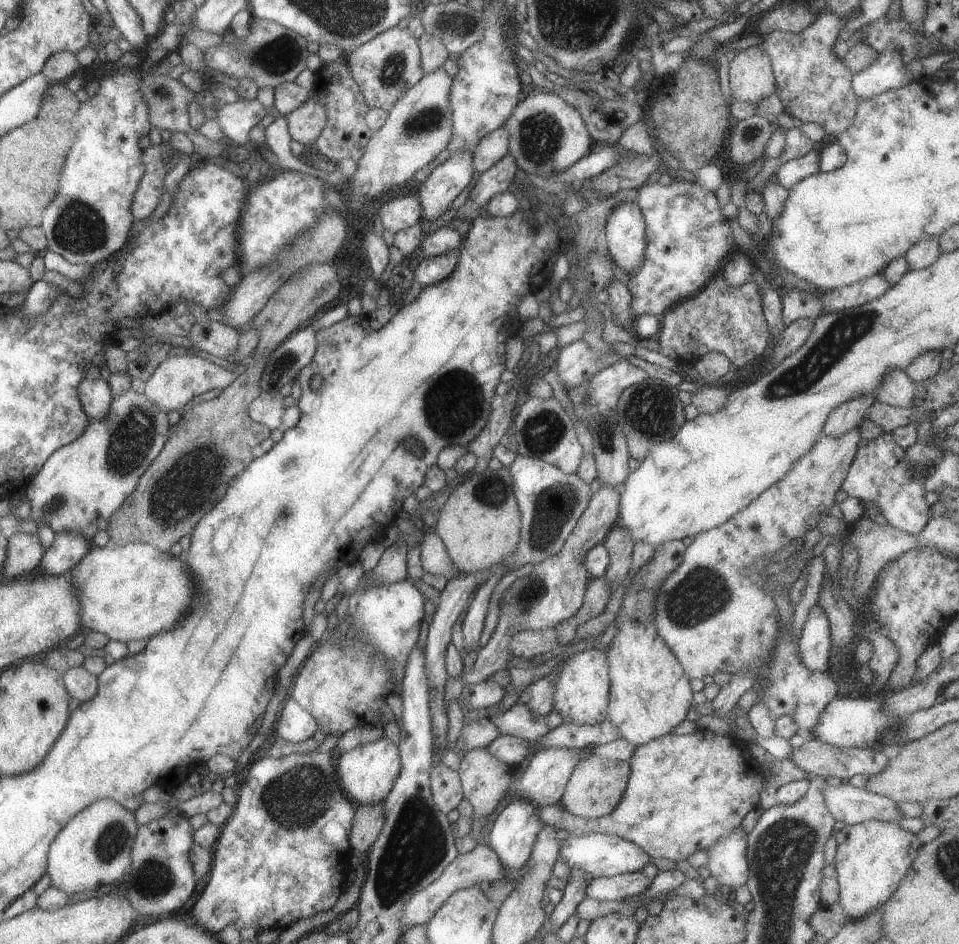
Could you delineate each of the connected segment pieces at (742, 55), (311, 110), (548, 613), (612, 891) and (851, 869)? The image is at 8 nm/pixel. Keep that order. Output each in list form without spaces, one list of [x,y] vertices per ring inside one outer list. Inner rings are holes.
[[[758,46],[737,52],[730,63],[728,76],[734,100],[758,103],[776,92],[770,57]]]
[[[312,94],[306,103],[286,115],[286,118],[293,140],[314,151],[314,144],[327,123],[325,106]]]
[[[602,485],[591,496],[586,510],[578,519],[562,550],[557,555],[537,563],[531,574],[519,578],[503,592],[497,626],[500,632],[508,632],[513,636],[520,631],[557,625],[563,620],[572,621],[584,602],[584,592],[588,584],[593,580],[586,568],[586,555],[594,546],[602,543],[608,531],[618,524],[620,492],[618,487]]]
[[[642,871],[613,877],[596,877],[587,888],[587,897],[601,901],[622,901],[634,894],[644,894],[650,888],[653,878]]]
[[[867,820],[855,825],[840,825],[834,833],[837,853],[834,865],[838,873],[840,904],[850,919],[869,915],[870,911],[882,907],[900,886],[901,880],[920,852],[920,840],[915,833],[906,831],[898,823]]]

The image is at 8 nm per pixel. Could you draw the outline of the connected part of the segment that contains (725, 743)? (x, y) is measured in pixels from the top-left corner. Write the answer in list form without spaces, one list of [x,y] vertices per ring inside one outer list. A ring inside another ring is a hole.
[[[696,729],[685,735],[668,734],[637,746],[629,759],[631,775],[622,800],[612,814],[587,819],[568,812],[563,804],[538,807],[539,817],[555,829],[564,829],[571,836],[589,833],[616,835],[643,848],[651,858],[668,858],[676,863],[686,861],[698,850],[709,849],[732,831],[738,829],[750,810],[760,806],[759,794],[764,787],[764,770],[750,753],[750,747],[736,737]]]

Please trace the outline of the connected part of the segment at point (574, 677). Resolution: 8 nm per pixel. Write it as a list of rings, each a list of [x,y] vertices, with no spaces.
[[[585,650],[567,657],[563,669],[555,680],[553,708],[563,717],[563,722],[593,725],[608,720],[610,679],[607,653],[605,650]]]

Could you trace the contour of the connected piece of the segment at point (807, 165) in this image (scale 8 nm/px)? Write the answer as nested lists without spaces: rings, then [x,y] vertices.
[[[818,145],[817,148],[814,148],[806,156],[782,163],[776,169],[772,180],[790,190],[797,182],[805,179],[807,176],[816,175],[820,172],[820,147]]]

